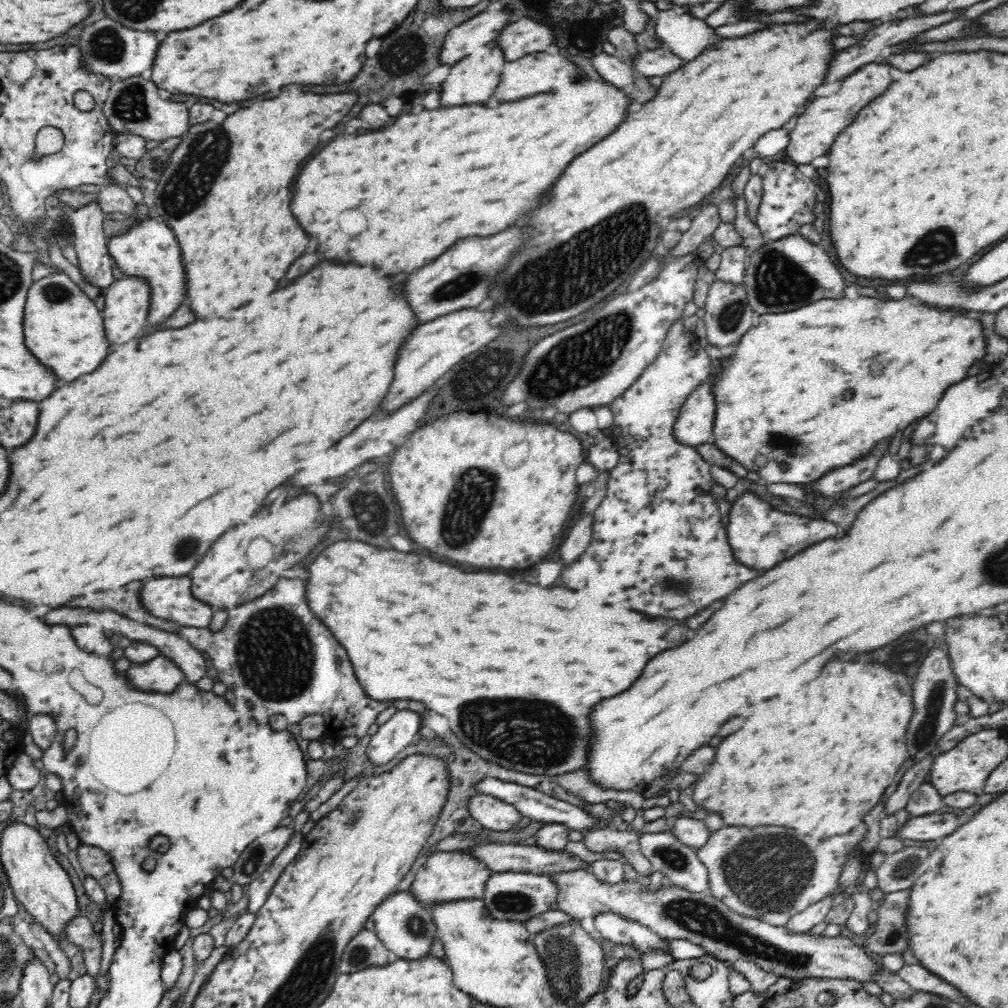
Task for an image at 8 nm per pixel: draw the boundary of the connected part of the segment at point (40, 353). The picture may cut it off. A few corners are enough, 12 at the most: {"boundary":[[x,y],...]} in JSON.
{"boundary":[[65,272],[32,281],[24,347],[55,380],[108,348],[100,307]]}

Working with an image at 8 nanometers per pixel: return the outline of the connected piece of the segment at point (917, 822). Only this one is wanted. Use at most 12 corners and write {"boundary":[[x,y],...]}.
{"boundary":[[960,816],[910,818],[896,836],[939,842],[959,830]]}

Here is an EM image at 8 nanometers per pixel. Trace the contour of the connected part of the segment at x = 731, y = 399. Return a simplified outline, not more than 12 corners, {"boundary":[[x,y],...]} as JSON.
{"boundary":[[876,298],[760,315],[715,444],[808,484],[934,410],[977,315]]}

